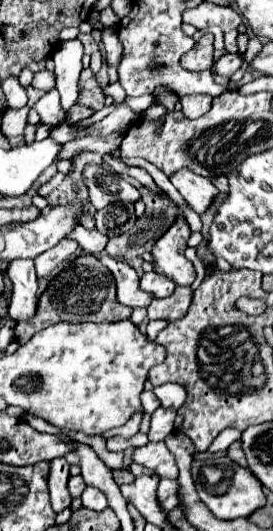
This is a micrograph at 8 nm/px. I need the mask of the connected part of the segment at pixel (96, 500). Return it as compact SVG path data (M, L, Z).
M87 487L85 493L81 495L81 499L83 499L83 507L87 507L87 509L93 509L93 511L107 509L107 497L105 497L105 493L95 489L95 487Z

